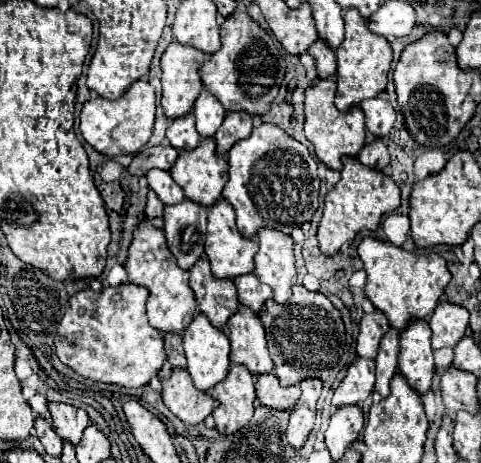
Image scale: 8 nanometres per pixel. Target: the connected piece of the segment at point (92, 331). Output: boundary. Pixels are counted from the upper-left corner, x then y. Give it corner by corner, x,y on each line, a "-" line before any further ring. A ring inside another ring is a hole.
131,282
119,286
103,286
99,292
85,288
73,294
69,298
67,312
57,326
55,352
59,360
91,380
113,382
125,388
139,388
149,384
149,380
157,374
157,370
165,362
165,350
163,350
163,334
147,322
147,312
145,312
147,298
149,298
147,288
141,288

